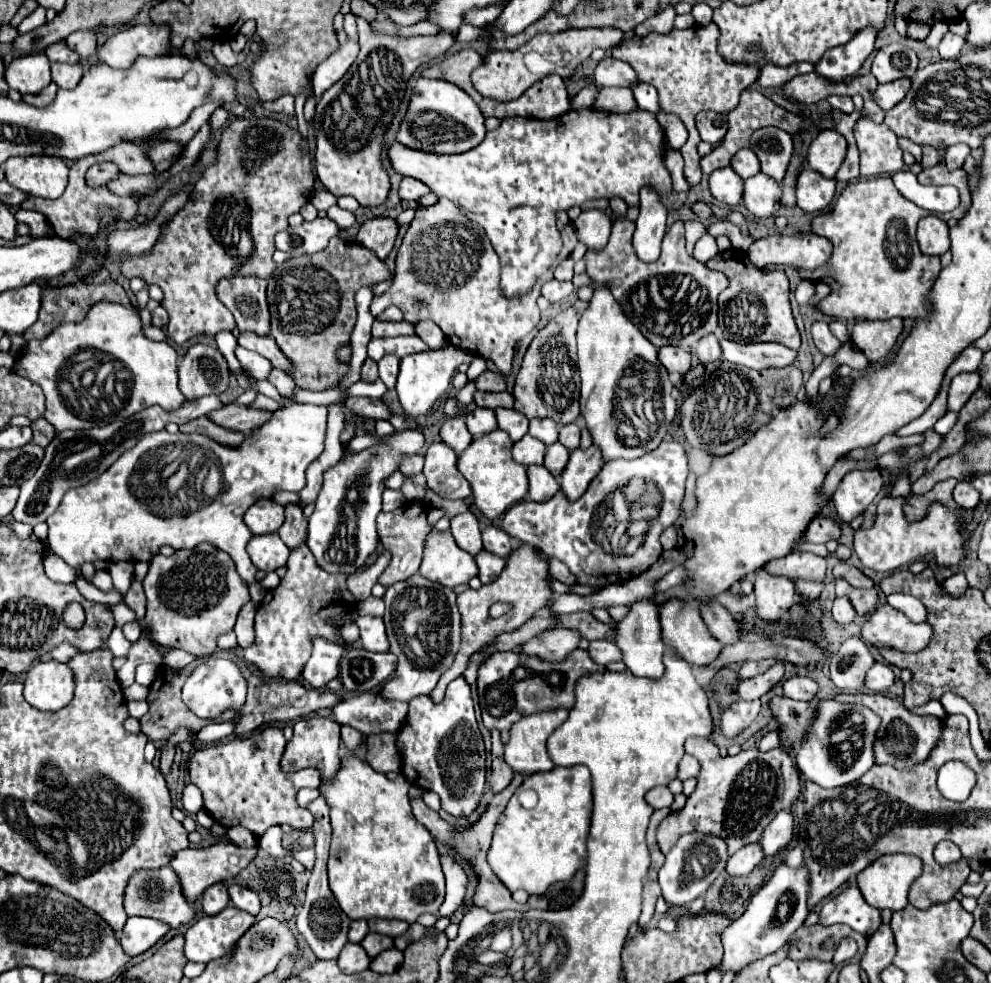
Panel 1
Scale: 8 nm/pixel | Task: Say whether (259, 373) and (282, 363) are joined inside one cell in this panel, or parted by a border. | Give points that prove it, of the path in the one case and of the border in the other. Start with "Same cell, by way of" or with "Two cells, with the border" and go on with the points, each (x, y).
Two cells, with the border (239, 346), (262, 355), (262, 357), (272, 362), (273, 367)

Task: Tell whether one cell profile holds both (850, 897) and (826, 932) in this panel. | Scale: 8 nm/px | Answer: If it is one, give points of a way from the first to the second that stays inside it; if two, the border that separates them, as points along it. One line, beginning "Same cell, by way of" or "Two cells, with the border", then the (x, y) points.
Two cells, with the border (819, 922), (825, 926), (846, 924), (854, 929), (854, 931), (862, 933), (862, 935), (869, 938)

